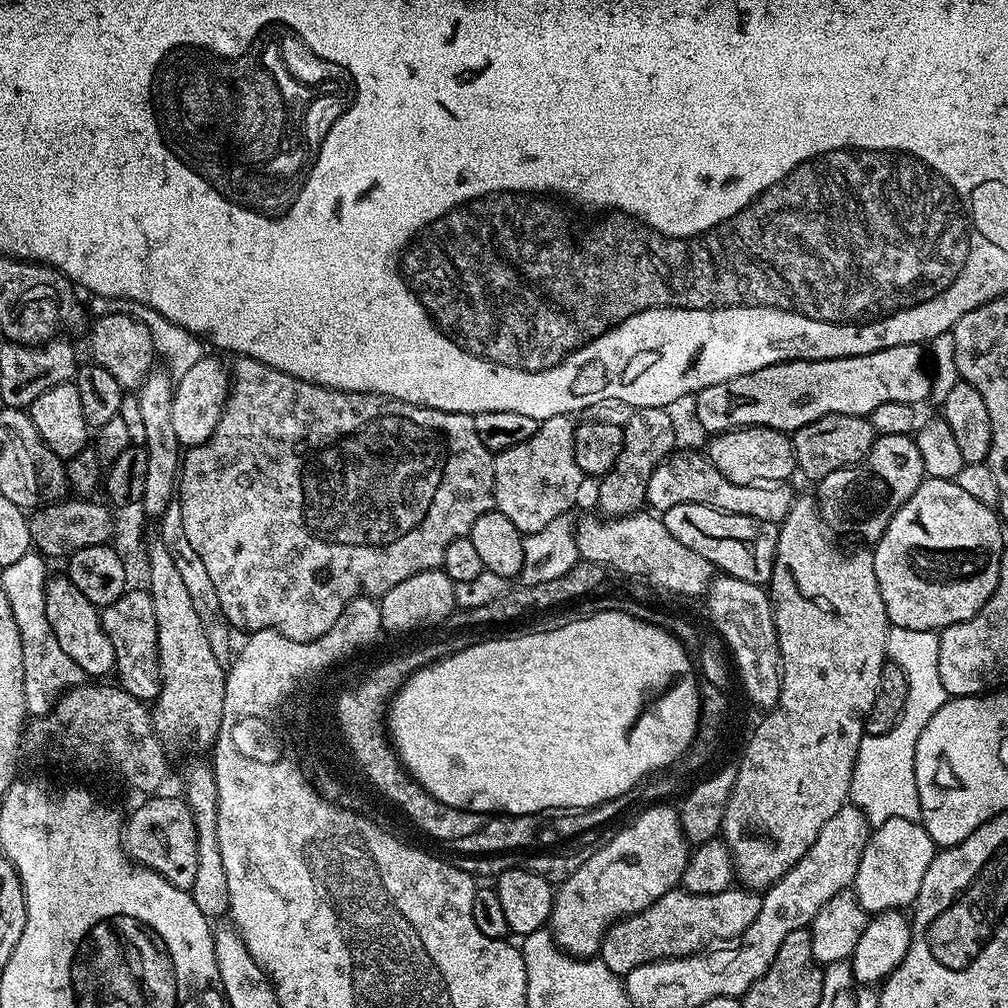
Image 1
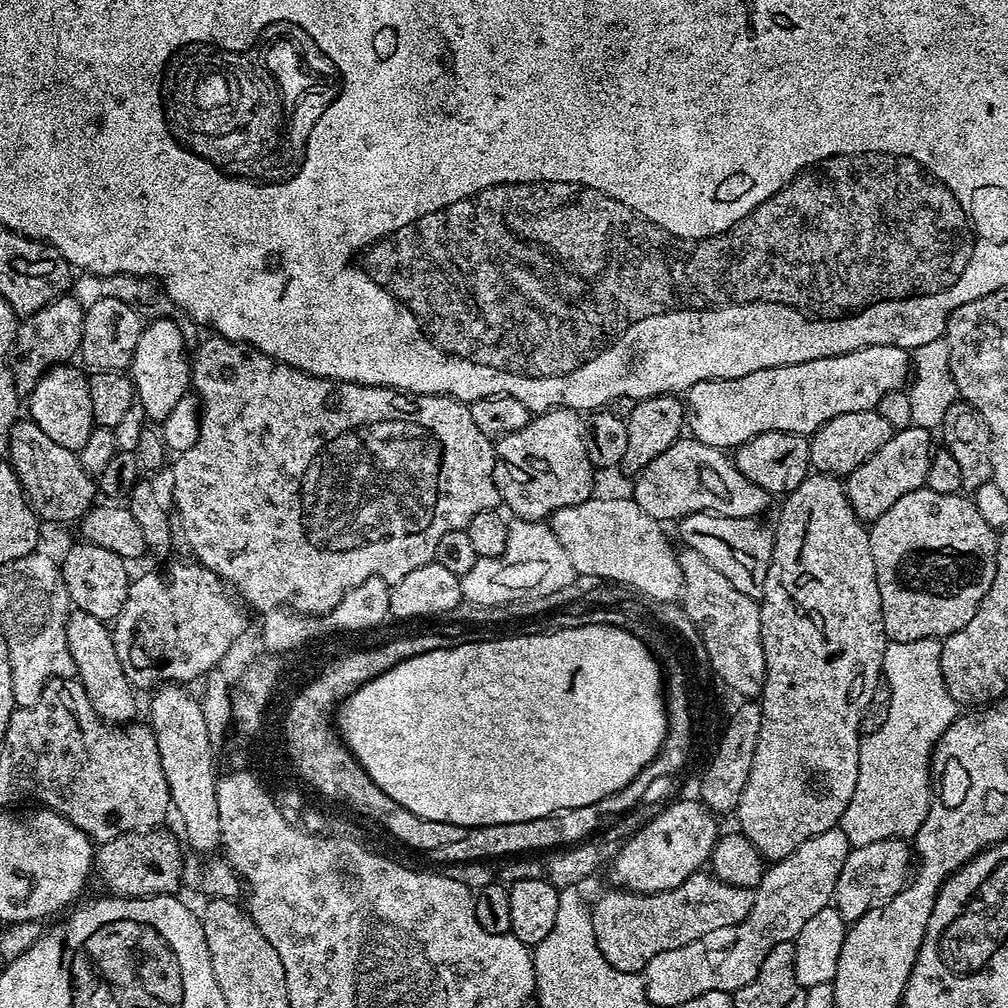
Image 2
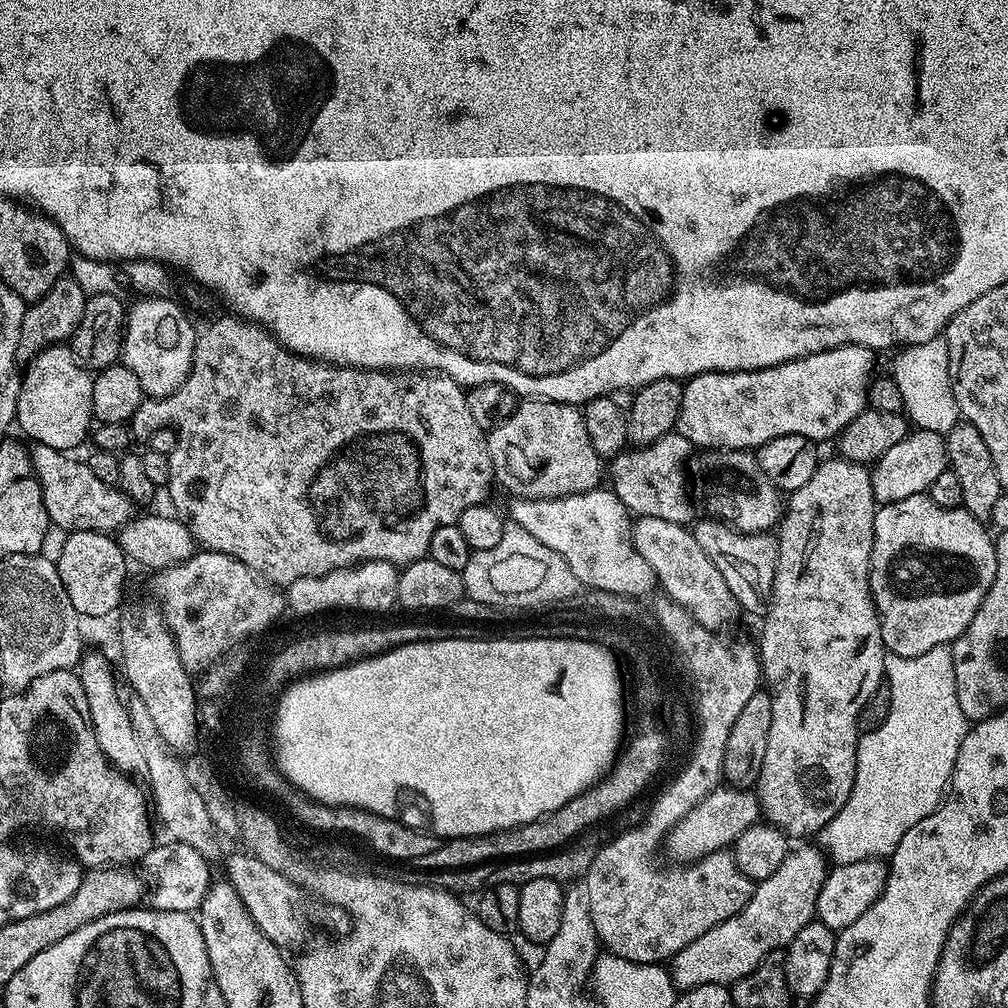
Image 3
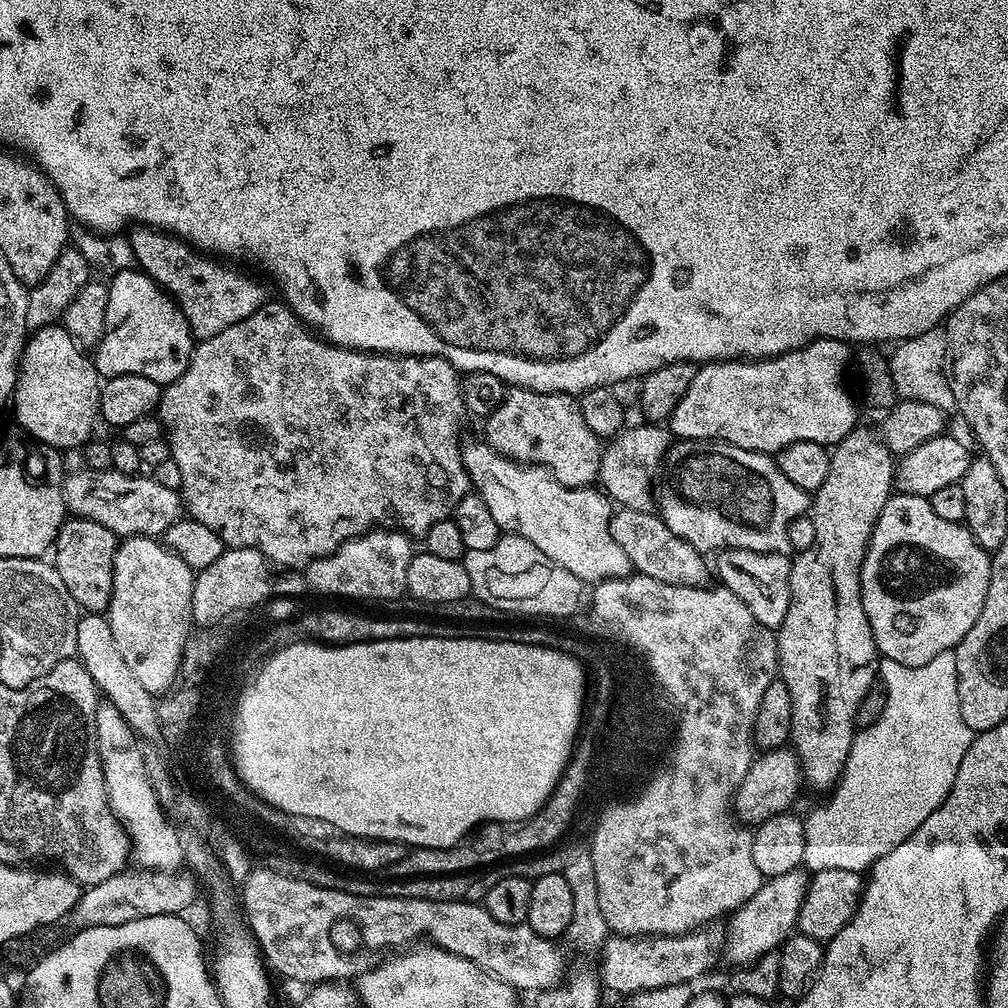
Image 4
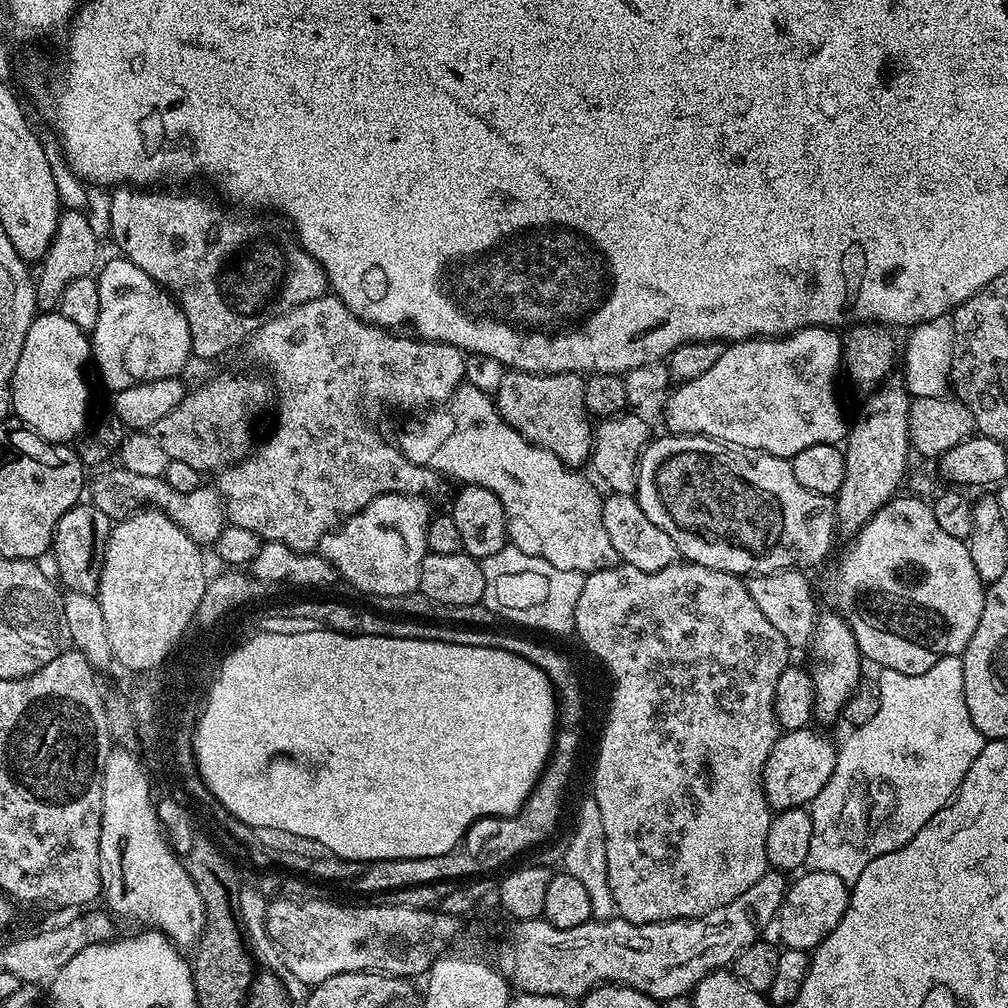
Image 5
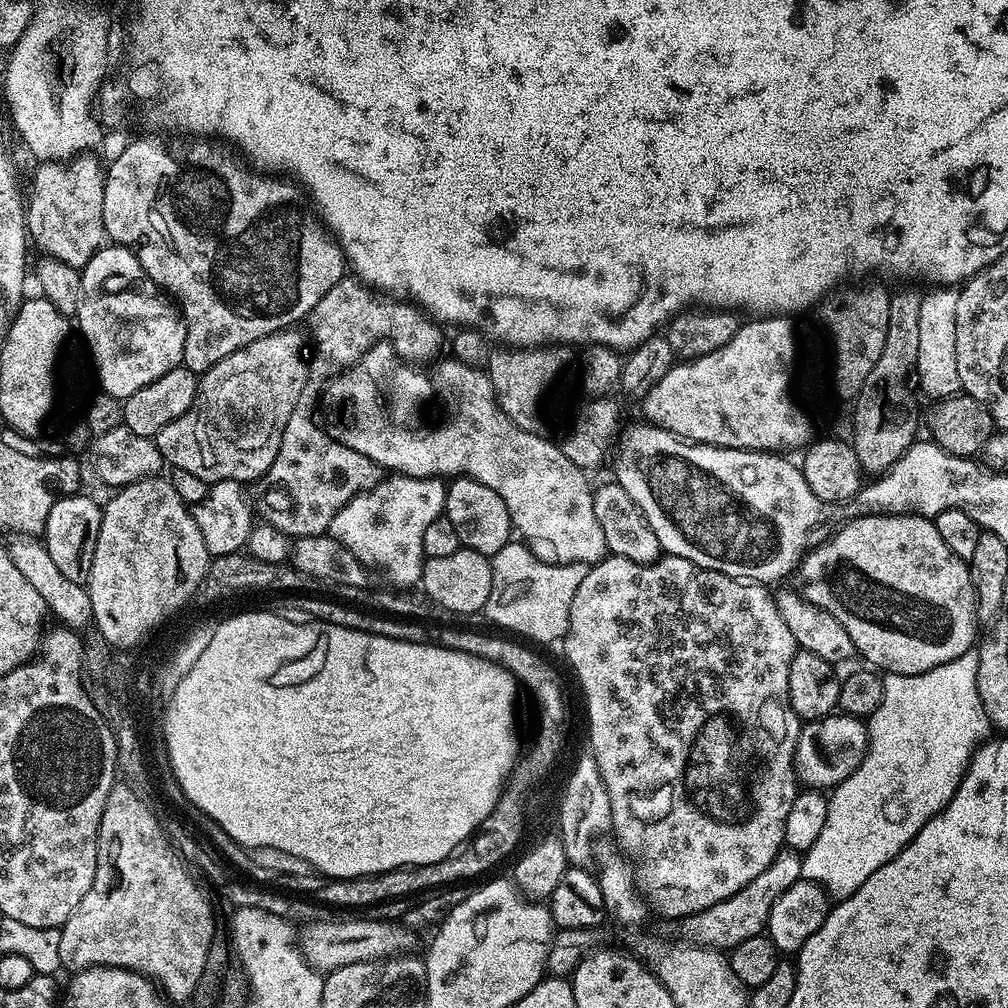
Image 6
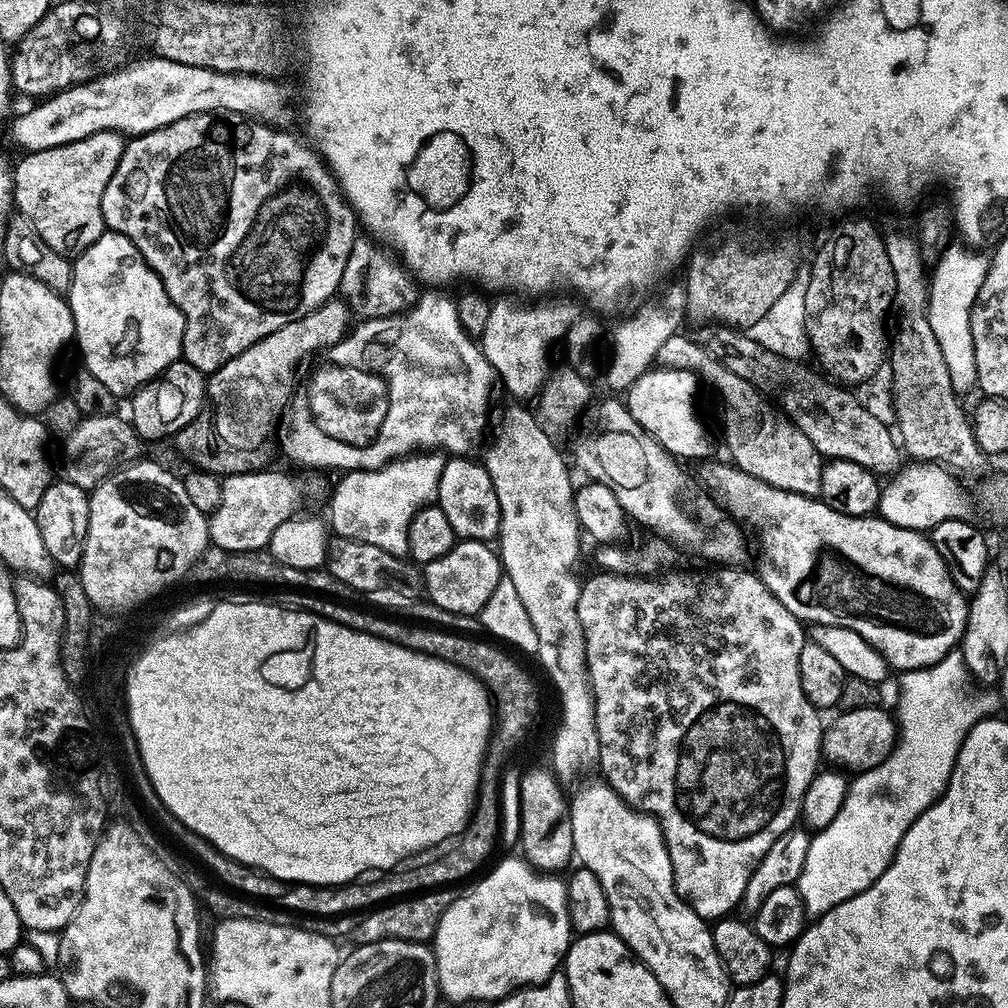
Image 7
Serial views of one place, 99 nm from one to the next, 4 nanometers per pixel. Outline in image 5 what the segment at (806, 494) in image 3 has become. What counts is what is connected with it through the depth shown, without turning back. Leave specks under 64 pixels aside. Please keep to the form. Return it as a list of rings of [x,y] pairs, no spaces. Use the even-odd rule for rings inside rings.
[[[892,374],[888,379],[863,401],[860,408],[860,417],[851,421],[846,443],[842,451],[846,462],[846,474],[842,486],[836,492],[834,503],[836,505],[836,523],[841,533],[855,534],[860,527],[870,519],[883,504],[887,504],[893,496],[901,491],[900,483],[905,483],[904,471],[908,468],[908,452],[910,441],[908,439],[908,415],[912,400],[908,394],[908,387],[904,384],[903,375]],[[835,611],[821,615],[816,622],[816,629],[812,631],[812,664],[810,671],[814,682],[814,694],[816,695],[816,711],[814,713],[817,721],[824,724],[832,724],[841,719],[846,702],[852,691],[862,683],[860,676],[860,664],[862,657],[860,647],[850,630],[850,626],[844,621],[844,617]]]

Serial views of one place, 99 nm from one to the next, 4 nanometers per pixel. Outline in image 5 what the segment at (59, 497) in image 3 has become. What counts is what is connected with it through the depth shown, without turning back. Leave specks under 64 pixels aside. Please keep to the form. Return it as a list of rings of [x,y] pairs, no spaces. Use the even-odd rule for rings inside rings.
[[[119,466],[113,472],[105,471],[90,484],[90,500],[102,514],[113,518],[131,516],[133,512],[151,506],[159,508],[168,515],[179,528],[186,530],[191,540],[201,546],[215,545],[217,538],[226,527],[224,502],[215,487],[202,486],[198,490],[190,490],[190,494],[178,494],[178,490],[170,490],[163,476],[146,478],[142,474],[130,474],[130,470]],[[108,472],[108,473],[107,473]],[[92,492],[92,496],[91,496]]]

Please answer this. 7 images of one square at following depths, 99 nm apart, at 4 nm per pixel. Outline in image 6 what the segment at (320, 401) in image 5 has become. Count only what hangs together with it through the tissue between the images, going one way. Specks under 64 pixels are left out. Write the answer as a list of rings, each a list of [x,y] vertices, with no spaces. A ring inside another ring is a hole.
[[[346,274],[337,284],[330,286],[330,291],[326,294],[326,298],[322,298],[322,302],[318,302],[318,306],[314,306],[310,323],[312,323],[310,340],[311,343],[312,340],[316,343],[316,357],[314,355],[311,357],[310,368],[315,375],[317,372],[318,375],[325,376],[325,378],[331,378],[337,372],[345,368],[351,368],[374,345],[381,342],[397,342],[396,340],[400,340],[398,351],[401,357],[408,362],[424,362],[420,360],[432,359],[435,361],[441,355],[439,352],[446,348],[446,336],[444,340],[443,332],[445,329],[427,312],[421,310],[407,299],[385,298],[383,295],[377,294],[363,280],[352,274]],[[297,410],[290,416],[290,422],[286,422],[286,430],[282,434],[278,458],[274,458],[274,466],[270,466],[266,477],[267,483],[280,484],[288,499],[288,512],[283,512],[280,508],[274,509],[266,516],[267,523],[287,533],[290,538],[325,535],[334,514],[338,514],[338,510],[342,510],[342,506],[346,506],[346,502],[357,493],[372,488],[382,476],[381,465],[369,453],[358,451],[351,443],[335,440],[321,427],[318,420],[317,424],[315,418],[304,410]]]

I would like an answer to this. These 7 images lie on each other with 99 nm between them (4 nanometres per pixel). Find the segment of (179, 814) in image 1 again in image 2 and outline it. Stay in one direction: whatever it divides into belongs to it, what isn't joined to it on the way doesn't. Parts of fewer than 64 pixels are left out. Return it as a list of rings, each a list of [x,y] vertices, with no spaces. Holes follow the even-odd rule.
[[[141,830],[139,832],[127,832],[113,840],[105,840],[95,849],[94,864],[98,869],[98,876],[104,879],[104,884],[113,896],[126,896],[135,898],[138,896],[166,896],[179,893],[184,875],[185,853],[180,853],[181,841],[171,836],[164,830]]]

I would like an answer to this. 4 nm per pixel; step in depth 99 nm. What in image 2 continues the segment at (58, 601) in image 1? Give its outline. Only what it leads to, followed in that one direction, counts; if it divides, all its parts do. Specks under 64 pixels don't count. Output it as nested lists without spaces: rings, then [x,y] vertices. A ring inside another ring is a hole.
[[[79,610],[69,611],[66,642],[70,646],[70,658],[74,658],[76,676],[86,690],[86,698],[90,698],[90,706],[94,706],[100,719],[113,726],[123,726],[135,721],[137,693],[122,670],[122,662],[118,662],[118,650],[114,650],[109,625],[94,618],[94,614]]]

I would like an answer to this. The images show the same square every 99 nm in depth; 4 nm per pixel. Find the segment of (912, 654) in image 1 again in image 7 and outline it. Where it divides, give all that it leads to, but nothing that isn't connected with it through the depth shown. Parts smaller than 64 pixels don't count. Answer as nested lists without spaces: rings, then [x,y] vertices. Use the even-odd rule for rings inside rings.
[[[958,650],[947,652],[937,664],[931,664],[929,668],[900,672],[898,678],[900,705],[894,711],[898,725],[896,747],[881,764],[859,773],[849,783],[846,798],[838,814],[834,814],[834,822],[819,829],[812,836],[810,850],[806,850],[806,866],[802,866],[802,874],[794,887],[799,892],[800,901],[804,903],[805,913],[809,917],[815,918],[834,910],[834,906],[862,894],[862,890],[882,878],[884,871],[891,866],[906,830],[910,830],[916,819],[930,810],[930,806],[934,806],[936,799],[946,790],[966,734],[970,734],[972,727],[980,720],[989,719],[995,713],[992,712],[995,708],[1001,707],[999,691],[988,686],[977,687],[964,656]]]

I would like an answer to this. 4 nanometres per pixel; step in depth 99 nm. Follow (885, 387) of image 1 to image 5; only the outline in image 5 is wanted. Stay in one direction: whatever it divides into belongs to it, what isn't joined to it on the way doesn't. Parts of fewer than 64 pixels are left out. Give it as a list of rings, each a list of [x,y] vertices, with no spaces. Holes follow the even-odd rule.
[[[800,328],[797,332],[786,336],[737,340],[725,347],[722,358],[718,358],[718,362],[714,362],[714,366],[710,366],[710,370],[706,370],[706,374],[698,374],[698,378],[694,378],[685,384],[677,384],[667,393],[667,396],[669,396],[668,405],[664,408],[664,424],[668,428],[665,429],[677,436],[708,436],[711,440],[720,440],[734,448],[742,448],[752,452],[765,452],[771,456],[780,456],[783,460],[791,460],[802,450],[806,450],[806,446],[839,445],[847,437],[849,430],[846,420],[844,424],[844,412],[840,409],[840,400],[836,397],[836,375],[841,375],[841,372],[842,336],[839,331],[830,328]]]

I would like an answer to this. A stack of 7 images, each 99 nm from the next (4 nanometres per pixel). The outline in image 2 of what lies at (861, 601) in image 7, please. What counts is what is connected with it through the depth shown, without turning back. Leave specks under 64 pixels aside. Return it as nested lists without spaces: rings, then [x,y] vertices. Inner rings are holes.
[[[927,486],[898,498],[898,502],[894,502],[894,506],[890,506],[890,510],[886,510],[886,514],[871,521],[868,533],[870,554],[874,558],[878,594],[882,598],[882,622],[884,623],[885,637],[891,643],[897,644],[898,642],[918,642],[922,638],[935,640],[962,630],[962,626],[966,626],[966,622],[970,622],[970,618],[974,618],[974,610],[978,610],[982,598],[986,598],[986,590],[990,590],[990,582],[994,582],[997,535],[997,529],[991,528],[986,522],[986,518],[982,518],[982,514],[978,514],[975,503],[969,497],[967,500],[964,494],[938,494]]]

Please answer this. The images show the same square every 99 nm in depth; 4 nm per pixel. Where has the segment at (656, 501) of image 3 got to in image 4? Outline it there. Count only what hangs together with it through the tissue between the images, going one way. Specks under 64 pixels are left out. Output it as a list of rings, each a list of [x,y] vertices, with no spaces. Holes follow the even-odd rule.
[[[640,422],[637,428],[625,427],[623,432],[607,441],[606,447],[601,451],[599,487],[606,493],[608,499],[620,508],[653,511],[654,489],[662,471],[664,455],[673,443],[674,437],[671,431],[659,423]]]

